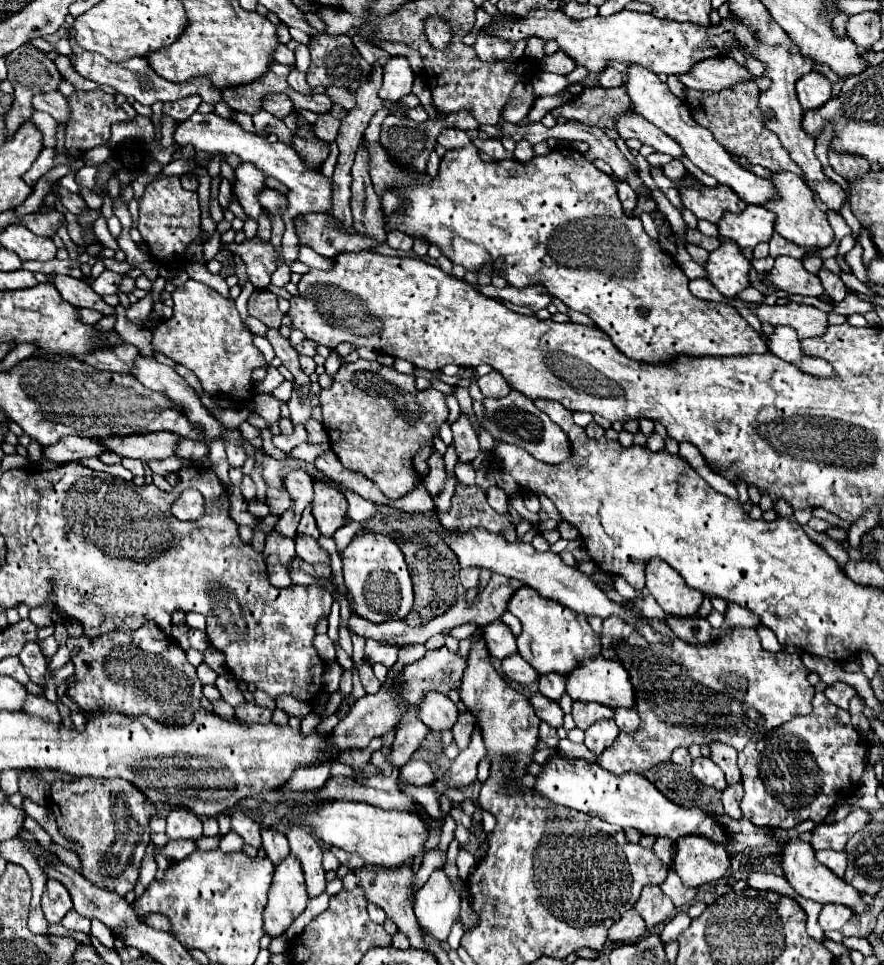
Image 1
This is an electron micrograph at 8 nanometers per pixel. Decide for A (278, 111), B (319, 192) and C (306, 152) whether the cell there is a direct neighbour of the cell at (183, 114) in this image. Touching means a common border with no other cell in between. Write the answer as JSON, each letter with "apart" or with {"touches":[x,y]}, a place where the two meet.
{"A":"apart","B":{"touches":[187,119]},"C":"apart"}

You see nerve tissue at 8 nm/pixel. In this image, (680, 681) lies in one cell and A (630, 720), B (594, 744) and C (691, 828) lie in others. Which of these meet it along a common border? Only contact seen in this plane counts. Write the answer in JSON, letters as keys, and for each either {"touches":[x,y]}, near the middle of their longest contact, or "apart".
{"A":{"touches":[636,726]},"B":{"touches":[609,745]},"C":{"touches":[615,773]}}

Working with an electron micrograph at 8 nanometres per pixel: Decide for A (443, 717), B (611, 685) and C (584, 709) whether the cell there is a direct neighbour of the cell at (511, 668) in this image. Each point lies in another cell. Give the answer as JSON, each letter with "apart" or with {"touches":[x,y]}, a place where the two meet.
{"A":"apart","B":"apart","C":"apart"}

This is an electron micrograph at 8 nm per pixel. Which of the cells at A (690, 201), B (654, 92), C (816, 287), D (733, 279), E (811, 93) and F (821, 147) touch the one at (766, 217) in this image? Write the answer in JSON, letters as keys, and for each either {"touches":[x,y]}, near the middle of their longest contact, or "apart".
{"A":{"touches":[731,212]},"B":{"touches":[755,204]},"C":"apart","D":{"touches":[733,240]},"E":"apart","F":"apart"}

